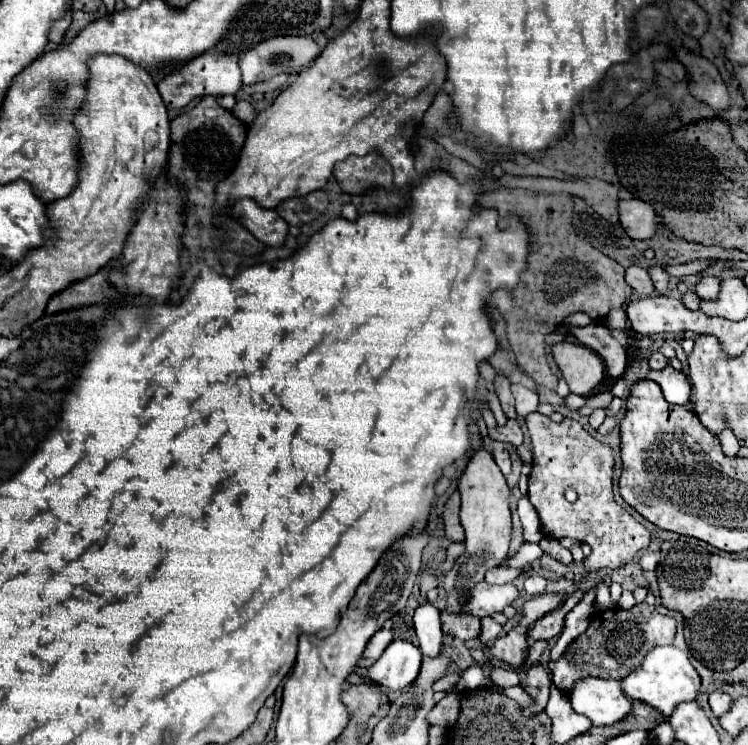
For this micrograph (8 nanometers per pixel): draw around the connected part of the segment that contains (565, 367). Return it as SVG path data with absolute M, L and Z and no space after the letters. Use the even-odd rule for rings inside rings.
M556 343L554 359L570 387L570 393L588 395L604 377L604 361L588 347L576 343Z

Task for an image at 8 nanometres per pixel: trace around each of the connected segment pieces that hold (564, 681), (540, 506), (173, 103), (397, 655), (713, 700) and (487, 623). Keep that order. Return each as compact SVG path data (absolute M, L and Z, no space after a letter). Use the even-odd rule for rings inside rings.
M648 591L644 603L638 603L628 611L622 609L598 611L592 615L586 633L582 633L576 641L572 641L566 653L558 661L550 661L554 683L560 691L570 693L574 683L586 677L624 679L634 669L638 669L640 663L644 663L648 651L652 651L656 645L672 643L674 635L676 635L676 619L670 615L660 615L656 611L652 591Z
M532 413L526 417L526 425L532 439L532 451L536 455L528 481L528 499L538 511L544 537L572 537L588 543L591 553L590 557L584 559L584 566L589 572L604 567L618 569L630 563L644 547L650 545L650 533L614 501L612 447L594 439L574 419L554 423L548 415ZM568 487L576 489L578 493L578 499L574 503L566 501L564 497L564 491ZM584 521L590 521L590 527L584 527Z
M210 51L210 53L204 53L196 59L192 59L192 63L186 63L184 67L176 69L174 73L162 77L158 83L158 91L168 109L186 107L196 97L236 95L240 89L242 89L242 75L240 75L240 65L238 65L238 55L236 53L218 53L218 51Z
M394 639L384 655L368 667L368 677L378 685L400 691L416 679L420 671L420 661L422 653L418 647L414 647L410 641Z
M714 691L710 693L710 709L716 717L722 717L724 713L728 713L732 707L732 697L722 693L722 691Z
M484 617L482 619L482 635L480 635L480 641L482 643L488 643L492 639L498 637L498 633L502 631L502 625L496 623L492 617Z

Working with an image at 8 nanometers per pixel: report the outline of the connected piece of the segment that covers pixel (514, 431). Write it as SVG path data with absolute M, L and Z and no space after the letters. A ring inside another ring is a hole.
M508 423L506 429L490 431L490 437L496 439L496 441L508 441L508 443L514 443L516 447L522 445L522 429L518 427L518 423Z

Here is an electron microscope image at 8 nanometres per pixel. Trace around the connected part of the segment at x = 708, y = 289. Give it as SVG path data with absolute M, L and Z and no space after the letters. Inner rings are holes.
M706 275L700 279L700 283L696 285L696 293L700 295L700 299L708 299L714 297L720 291L721 280L716 275Z

